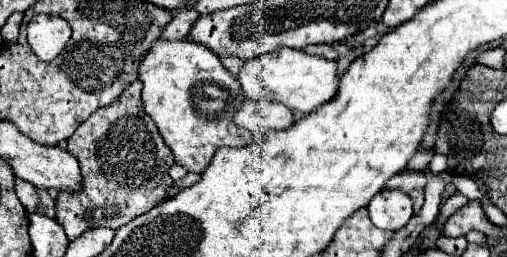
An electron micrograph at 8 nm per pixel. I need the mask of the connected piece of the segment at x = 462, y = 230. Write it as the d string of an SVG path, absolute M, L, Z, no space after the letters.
M468 202L460 210L456 210L444 224L442 236L464 236L470 230L480 230L490 234L490 222L480 206L480 202Z

